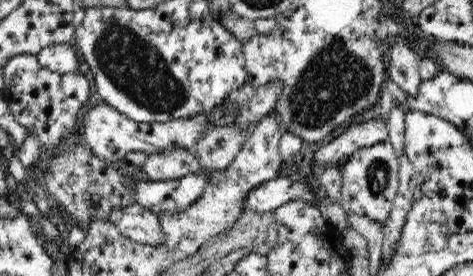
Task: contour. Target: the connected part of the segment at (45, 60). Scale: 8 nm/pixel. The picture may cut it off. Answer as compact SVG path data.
M55 44L43 48L37 55L41 68L59 74L76 74L79 68L79 51L74 44Z

